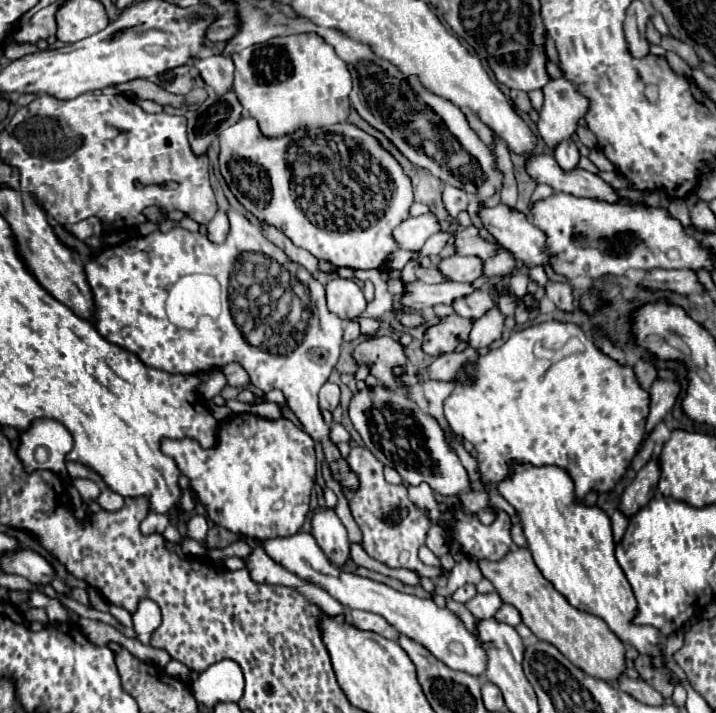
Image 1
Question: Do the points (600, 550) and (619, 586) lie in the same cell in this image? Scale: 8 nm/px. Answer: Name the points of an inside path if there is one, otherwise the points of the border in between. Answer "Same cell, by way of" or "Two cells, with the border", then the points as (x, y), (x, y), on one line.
Same cell, by way of (605, 571)

